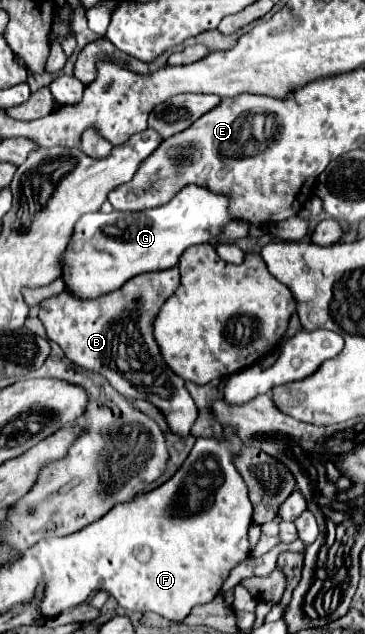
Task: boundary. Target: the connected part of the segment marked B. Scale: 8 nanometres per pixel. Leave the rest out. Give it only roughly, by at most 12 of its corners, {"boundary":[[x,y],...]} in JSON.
{"boundary":[[178,267],[94,301],[40,303],[48,339],[74,365],[144,399],[188,437],[198,417],[162,361],[150,321]]}

